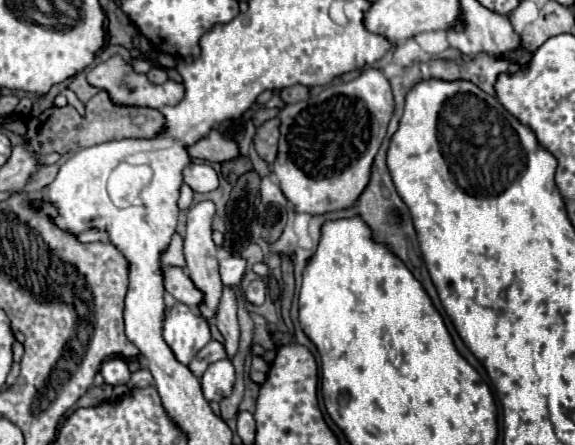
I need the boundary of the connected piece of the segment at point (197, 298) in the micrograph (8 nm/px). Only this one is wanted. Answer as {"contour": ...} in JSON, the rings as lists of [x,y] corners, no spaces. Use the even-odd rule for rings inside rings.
{"contour":[[[162,267],[162,275],[166,275],[166,291],[180,303],[196,309],[202,303],[202,293],[194,287],[190,277],[180,267]]]}

